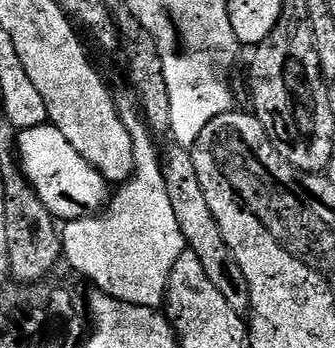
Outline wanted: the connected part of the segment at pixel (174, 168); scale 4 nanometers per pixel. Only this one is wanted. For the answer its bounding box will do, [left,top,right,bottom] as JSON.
[163,143,249,313]

